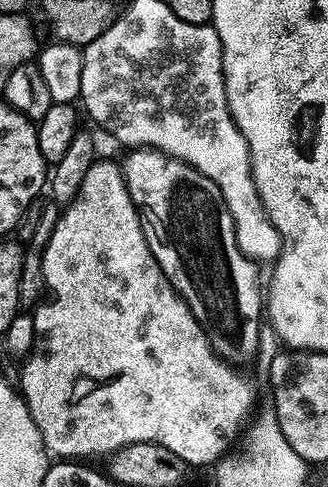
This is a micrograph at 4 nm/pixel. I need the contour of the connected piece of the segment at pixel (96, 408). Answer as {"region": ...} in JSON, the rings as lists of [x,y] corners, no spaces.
{"region":[[[95,160],[89,171],[85,171],[85,180],[81,183],[79,194],[72,201],[66,202],[64,209],[67,210],[58,214],[55,225],[47,237],[47,244],[41,249],[39,271],[48,297],[47,301],[40,300],[34,306],[31,317],[32,327],[35,329],[34,341],[30,352],[22,358],[23,370],[19,373],[18,388],[21,390],[24,403],[27,404],[27,410],[31,412],[33,423],[37,423],[41,431],[44,449],[55,459],[103,456],[106,458],[129,444],[155,444],[167,453],[179,457],[187,467],[214,466],[220,459],[228,456],[230,449],[227,448],[235,440],[240,440],[241,430],[252,416],[251,404],[255,401],[255,393],[251,390],[250,383],[234,369],[236,366],[230,360],[216,353],[207,332],[200,327],[187,304],[179,298],[178,291],[171,286],[169,279],[161,271],[157,259],[149,251],[149,243],[143,234],[143,225],[139,222],[139,211],[129,199],[129,193],[123,183],[123,172],[116,162],[114,165],[111,161]]]}

